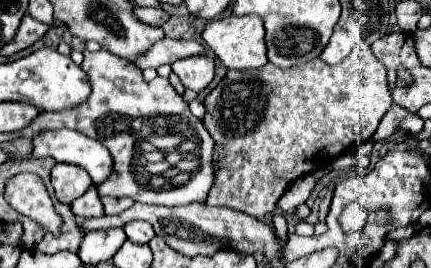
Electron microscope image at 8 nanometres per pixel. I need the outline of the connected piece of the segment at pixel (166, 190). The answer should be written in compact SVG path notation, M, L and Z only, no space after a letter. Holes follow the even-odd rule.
M83 50L85 60L81 68L89 76L91 94L85 104L73 108L73 110L59 110L59 112L41 112L29 128L25 128L21 134L25 138L33 138L39 130L43 130L43 120L51 120L51 128L73 128L83 132L85 136L99 136L99 142L107 146L111 158L113 158L113 174L97 184L99 196L129 196L135 202L141 204L165 204L165 206L181 206L191 202L205 202L209 188L213 186L213 174L211 174L211 154L213 154L213 138L209 136L207 128L199 118L195 118L189 112L187 102L181 94L175 92L171 82L167 78L157 76L151 82L143 80L143 74L139 68L129 64L125 58L113 56L107 50L87 52ZM151 134L171 134L181 136L181 144L185 150L189 150L185 156L191 164L191 160L197 160L197 166L193 172L169 168L163 174L145 170L145 160L137 152L139 136L151 136Z

